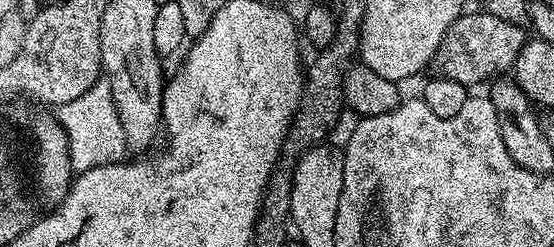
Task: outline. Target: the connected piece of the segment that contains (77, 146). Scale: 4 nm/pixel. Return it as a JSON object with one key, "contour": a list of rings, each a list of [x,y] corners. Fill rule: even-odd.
{"contour":[[[99,78],[85,94],[80,94],[73,102],[59,105],[56,118],[65,130],[69,142],[71,169],[75,173],[87,172],[100,166],[119,163],[128,150],[128,145],[120,124],[115,99],[112,98],[110,81]]]}

